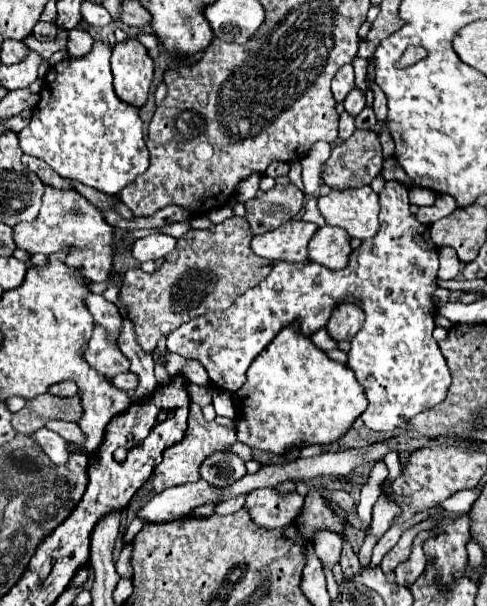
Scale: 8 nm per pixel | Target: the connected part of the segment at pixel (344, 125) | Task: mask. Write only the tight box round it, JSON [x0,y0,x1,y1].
[338,110,354,140]

